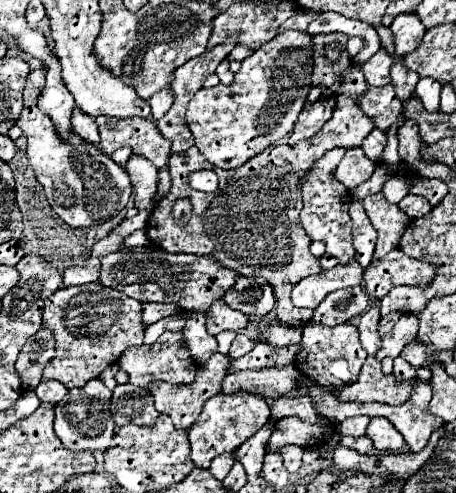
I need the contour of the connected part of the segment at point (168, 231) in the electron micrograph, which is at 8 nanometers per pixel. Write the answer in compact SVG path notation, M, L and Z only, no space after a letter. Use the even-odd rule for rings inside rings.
M353 63L353 65L351 65L351 67L347 69L347 71L345 71L345 77L343 77L343 83L341 83L341 93L339 93L339 97L337 97L337 107L335 107L335 111L333 111L333 117L331 117L331 119L329 119L329 121L327 121L327 123L323 125L323 129L321 129L321 131L319 131L317 135L313 135L313 137L311 137L311 139L307 139L307 141L301 141L301 143L299 143L299 145L295 145L295 147L289 147L289 145L271 145L269 149L265 149L265 151L261 151L261 153L259 153L257 157L253 157L251 161L247 161L245 165L241 165L241 169L233 169L233 171L223 171L223 169L217 169L217 171L215 171L215 167L213 167L213 165L209 165L209 163L205 161L205 157L201 157L201 153L199 153L199 149L197 149L197 147L191 147L191 149L187 149L187 151L183 151L183 153L173 153L173 155L171 155L171 159L169 159L169 175L171 175L171 189L169 189L169 193L167 193L167 195L165 195L165 197L163 197L163 199L161 199L161 201L159 201L159 203L155 205L155 209L151 211L151 217L149 217L149 221L147 221L147 229L145 229L145 231L147 231L147 237L151 239L151 243L155 243L155 245L157 245L159 249L163 249L163 251L167 251L167 253L191 253L191 255L207 255L207 257L213 257L215 261L219 261L219 263L221 263L223 267L227 267L227 269L233 269L233 271L237 271L239 275L249 275L249 277L255 277L255 275L257 275L257 277L263 277L263 279L267 279L267 283L269 283L269 285L273 287L273 291L275 291L275 297L277 297L277 307L275 307L275 309L277 309L277 317L279 317L279 321L283 321L283 323L287 323L287 325L293 325L293 327L301 327L301 325L305 325L305 323L309 323L309 321L311 321L311 317L313 317L313 311L309 311L309 309L299 309L299 307L295 307L295 305L291 303L291 287L293 287L293 285L297 285L297 281L301 281L303 277L309 277L309 275L313 275L313 273L323 273L325 269L321 267L321 263L319 263L319 259L317 259L317 257L313 257L313 255L309 253L309 245L311 245L311 239L309 239L309 235L305 233L305 229L301 227L301 221L299 221L299 213L301 213L301 207L303 207L303 201L301 201L301 191L299 191L299 189L301 189L301 179L303 179L303 175L305 175L305 173L309 171L309 167L311 167L311 165L315 163L315 159L319 159L319 157L321 157L321 155L323 155L325 151L329 151L329 149L333 149L333 147L345 147L345 149L351 149L351 147L361 147L361 141L363 141L363 139L367 137L367 133L371 133L371 131L375 129L375 125L373 125L373 121L369 121L369 117L365 117L365 113L361 113L361 109L357 109L357 101L355 101L355 99L357 99L359 95L363 97L363 95L367 93L367 87L369 87L369 85L367 85L367 81L363 79L363 73L361 73L361 67ZM201 169L211 169L211 171L215 171L215 173L217 173L217 177L219 177L219 189L217 189L217 191L213 191L213 193L201 193L201 191L195 191L195 189L193 189L193 187L189 185L189 179L187 179L187 177L189 177L189 173L193 173L193 171L201 171ZM177 199L189 199L189 201L191 201L191 207L193 207L193 213L191 213L191 219L189 219L189 223L187 223L185 227L181 227L181 225L179 225L179 223L175 221L175 217L171 215L171 209L173 209L173 205L175 205L175 201L177 201ZM257 241L267 241L267 243L265 243L265 245L261 247L261 245L257 245Z

